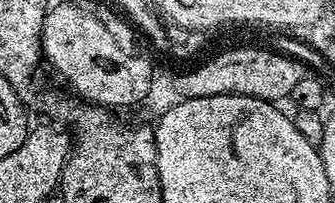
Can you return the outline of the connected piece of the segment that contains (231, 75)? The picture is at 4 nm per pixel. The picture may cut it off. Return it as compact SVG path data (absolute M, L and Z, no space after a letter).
M241 45L238 49L225 49L214 55L210 61L189 69L177 77L177 97L214 97L215 95L243 95L258 97L274 103L284 102L291 91L295 91L295 83L307 75L293 57L285 53L276 53L273 49L256 49L253 45Z

